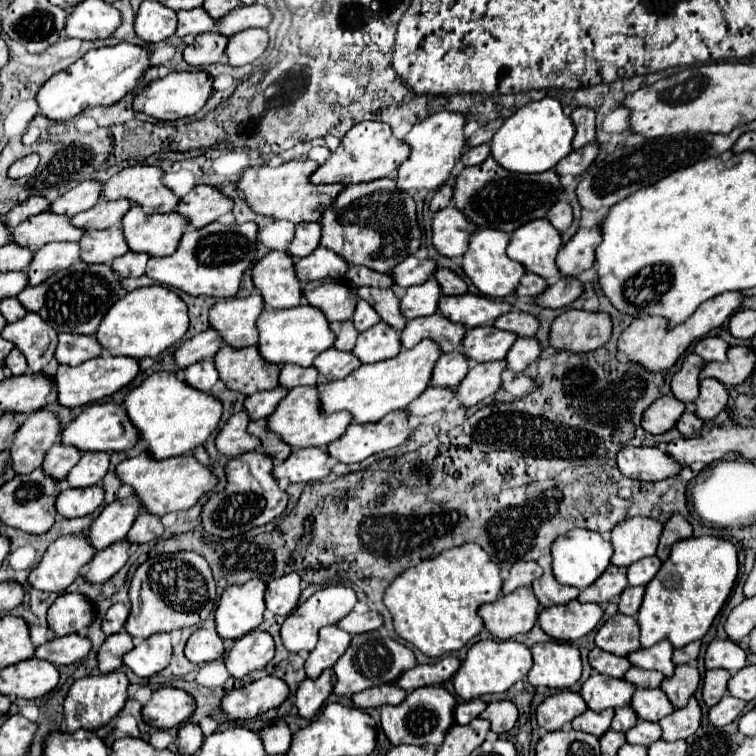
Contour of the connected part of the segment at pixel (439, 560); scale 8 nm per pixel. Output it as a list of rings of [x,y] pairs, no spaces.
[[[467,543],[461,547],[451,547],[433,559],[425,559],[413,569],[401,573],[385,591],[383,603],[393,617],[395,633],[417,647],[427,657],[441,657],[449,651],[459,651],[471,637],[475,637],[483,629],[483,621],[477,615],[479,605],[491,603],[501,595],[501,577],[499,567],[489,559],[489,555],[475,543]]]

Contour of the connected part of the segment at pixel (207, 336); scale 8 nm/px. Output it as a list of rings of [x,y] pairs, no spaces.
[[[207,329],[203,333],[197,333],[195,337],[187,339],[175,353],[175,361],[185,369],[187,365],[193,365],[205,357],[215,357],[217,349],[223,347],[221,335],[215,329]]]

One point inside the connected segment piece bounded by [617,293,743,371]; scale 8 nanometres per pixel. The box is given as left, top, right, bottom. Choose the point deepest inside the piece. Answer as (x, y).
(648, 340)

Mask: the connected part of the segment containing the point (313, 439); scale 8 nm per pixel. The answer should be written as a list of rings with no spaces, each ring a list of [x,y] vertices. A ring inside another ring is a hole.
[[[317,385],[313,389],[291,389],[289,395],[279,403],[273,415],[269,415],[269,429],[279,433],[291,447],[327,447],[337,437],[345,435],[345,429],[353,423],[353,415],[339,411],[325,415],[321,409],[321,397]]]

